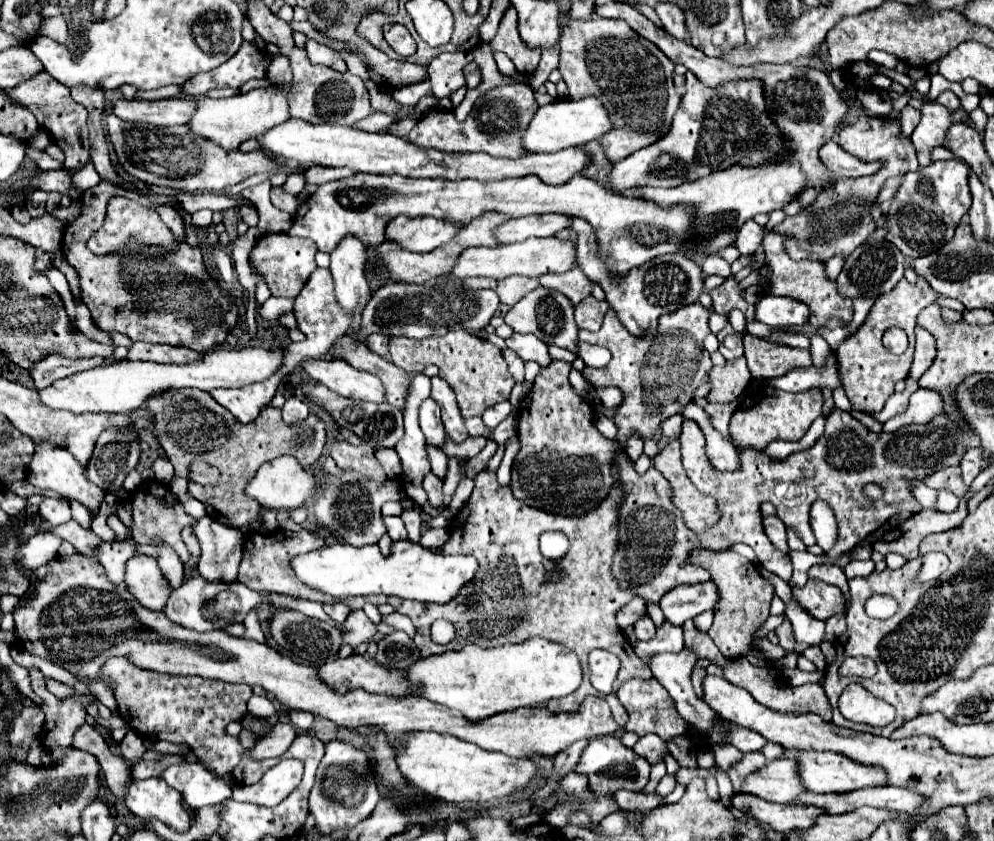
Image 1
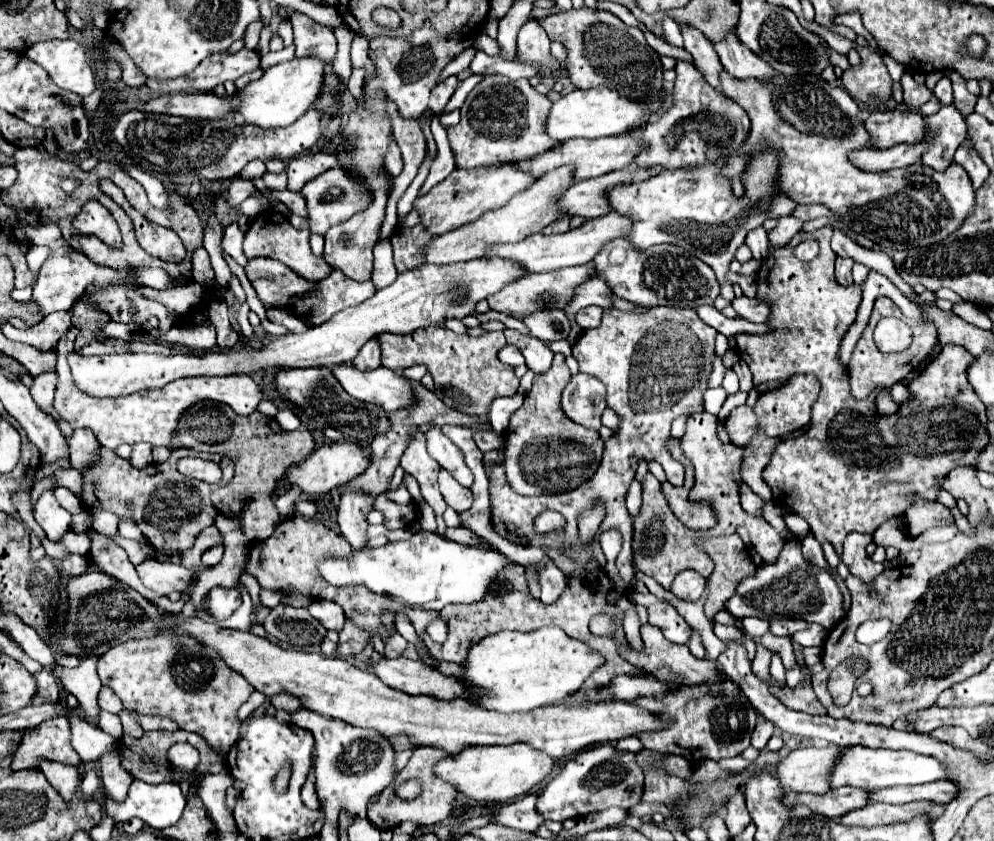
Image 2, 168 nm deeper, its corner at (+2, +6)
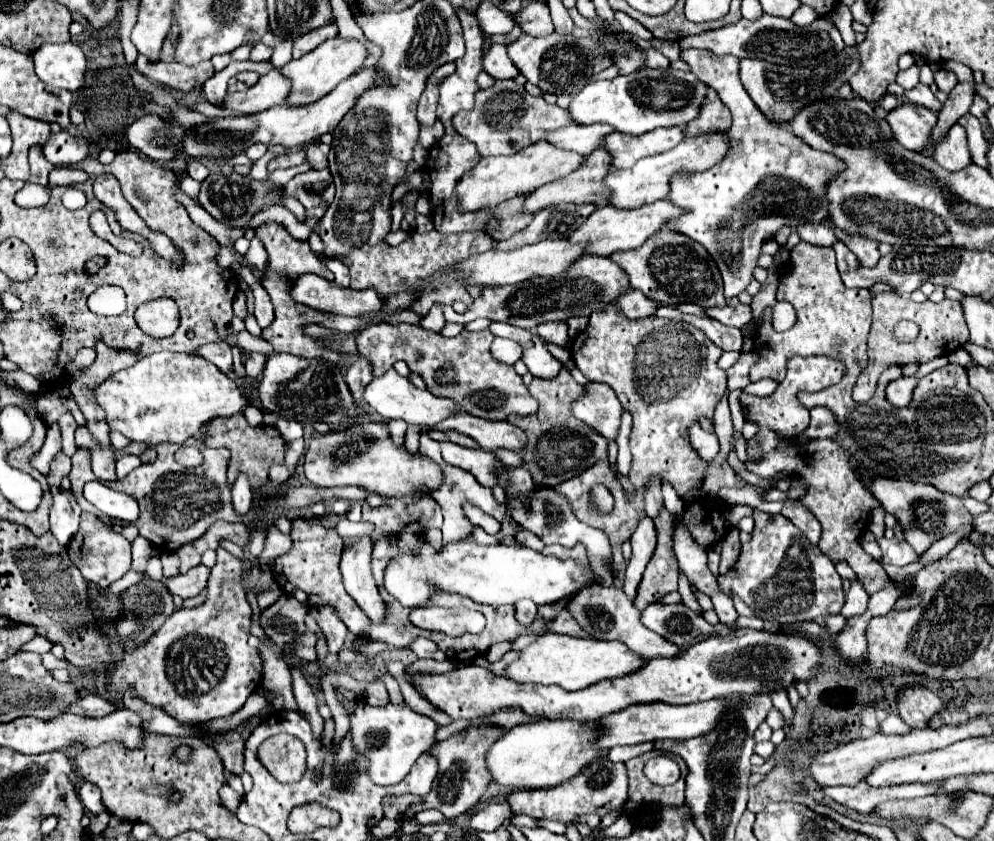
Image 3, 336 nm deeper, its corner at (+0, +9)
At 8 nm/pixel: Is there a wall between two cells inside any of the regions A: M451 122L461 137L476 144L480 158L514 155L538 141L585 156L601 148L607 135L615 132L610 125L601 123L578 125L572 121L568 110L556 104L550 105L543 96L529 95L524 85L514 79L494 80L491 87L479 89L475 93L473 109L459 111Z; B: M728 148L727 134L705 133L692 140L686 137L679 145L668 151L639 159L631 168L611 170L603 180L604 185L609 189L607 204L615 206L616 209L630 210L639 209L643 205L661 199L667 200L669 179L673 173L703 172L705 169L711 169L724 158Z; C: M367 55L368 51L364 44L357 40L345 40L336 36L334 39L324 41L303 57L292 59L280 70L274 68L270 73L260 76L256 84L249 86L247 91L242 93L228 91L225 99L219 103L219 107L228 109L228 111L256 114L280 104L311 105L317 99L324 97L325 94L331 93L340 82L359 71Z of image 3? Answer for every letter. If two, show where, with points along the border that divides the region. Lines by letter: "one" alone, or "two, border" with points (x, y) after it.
A: one
B: one
C: two, border (280, 70), (289, 80), (290, 84), (287, 95), (282, 101), (283, 103)

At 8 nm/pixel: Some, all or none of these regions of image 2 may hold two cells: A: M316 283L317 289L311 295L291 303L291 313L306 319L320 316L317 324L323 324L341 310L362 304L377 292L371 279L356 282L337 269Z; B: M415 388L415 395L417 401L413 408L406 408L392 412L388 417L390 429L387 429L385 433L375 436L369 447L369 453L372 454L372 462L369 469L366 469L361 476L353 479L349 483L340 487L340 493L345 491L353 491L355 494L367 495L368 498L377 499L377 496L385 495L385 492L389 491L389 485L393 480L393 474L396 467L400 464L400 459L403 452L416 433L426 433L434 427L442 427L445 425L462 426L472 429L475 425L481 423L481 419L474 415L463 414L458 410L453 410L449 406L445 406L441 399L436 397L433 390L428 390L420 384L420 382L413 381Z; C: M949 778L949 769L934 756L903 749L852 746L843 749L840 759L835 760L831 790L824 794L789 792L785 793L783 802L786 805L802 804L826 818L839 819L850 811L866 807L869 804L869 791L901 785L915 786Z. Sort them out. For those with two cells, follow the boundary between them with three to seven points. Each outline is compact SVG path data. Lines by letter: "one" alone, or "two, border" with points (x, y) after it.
A: one
B: one
C: two, border (831, 788), (849, 785), (868, 791)

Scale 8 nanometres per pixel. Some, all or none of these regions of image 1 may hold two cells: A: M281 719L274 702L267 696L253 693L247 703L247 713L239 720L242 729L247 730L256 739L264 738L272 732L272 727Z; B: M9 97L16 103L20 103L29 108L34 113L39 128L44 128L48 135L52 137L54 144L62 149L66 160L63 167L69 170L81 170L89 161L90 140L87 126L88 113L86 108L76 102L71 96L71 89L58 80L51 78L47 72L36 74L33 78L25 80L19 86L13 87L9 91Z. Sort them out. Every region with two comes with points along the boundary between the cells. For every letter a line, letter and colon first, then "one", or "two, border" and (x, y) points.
A: two, border (247, 712), (265, 717), (273, 724)
B: one

